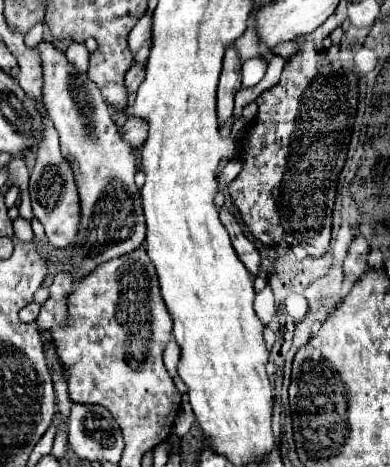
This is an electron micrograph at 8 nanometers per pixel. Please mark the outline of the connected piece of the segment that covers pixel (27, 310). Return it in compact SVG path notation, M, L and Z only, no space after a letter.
M32 302L29 305L25 305L21 311L19 311L19 319L23 321L23 323L33 323L40 311L40 305Z

